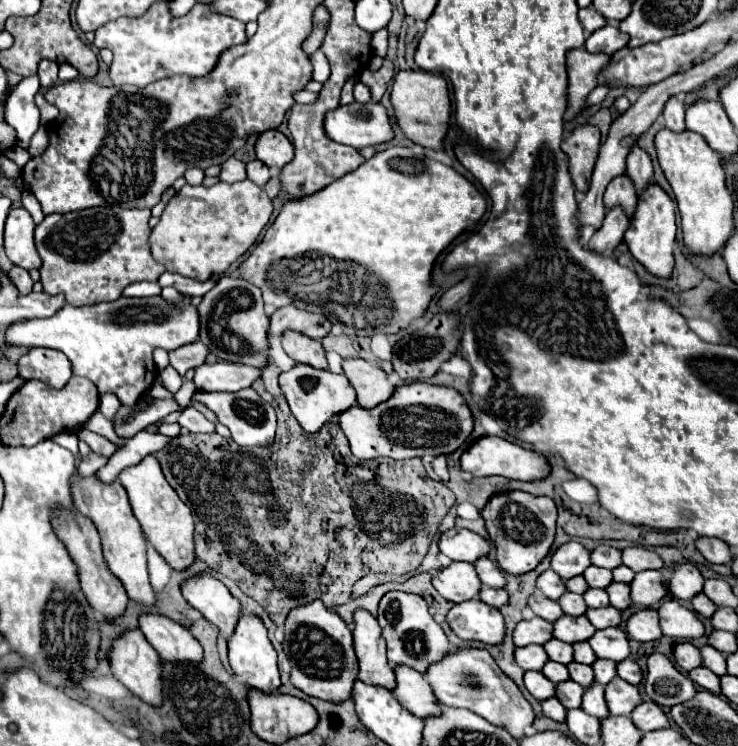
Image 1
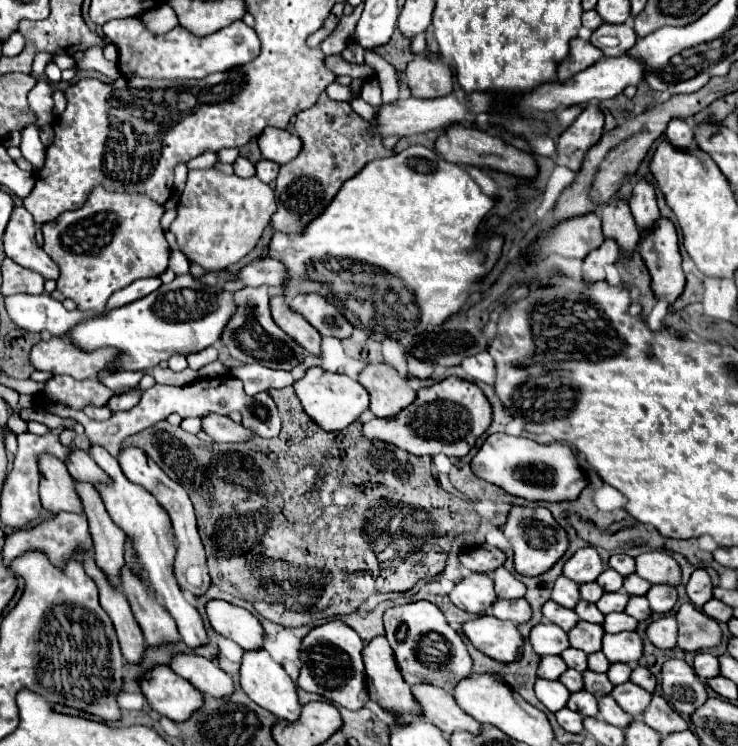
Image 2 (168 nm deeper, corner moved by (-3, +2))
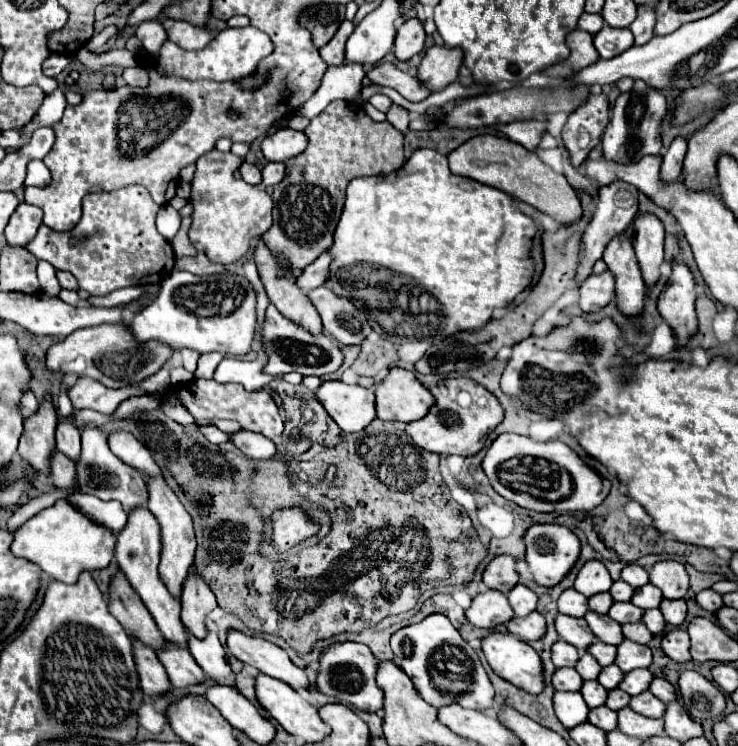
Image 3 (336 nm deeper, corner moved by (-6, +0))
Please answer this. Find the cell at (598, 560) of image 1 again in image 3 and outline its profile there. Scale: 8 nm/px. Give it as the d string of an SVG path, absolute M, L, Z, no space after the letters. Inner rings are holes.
M628 564L628 566L622 570L622 580L628 582L632 588L642 588L644 584L650 582L648 572L646 572L644 568L640 568L638 564Z

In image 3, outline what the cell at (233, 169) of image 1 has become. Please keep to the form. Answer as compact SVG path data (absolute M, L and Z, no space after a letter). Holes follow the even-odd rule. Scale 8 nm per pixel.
M244 162L244 164L240 166L240 174L242 174L242 180L248 182L248 184L252 184L252 186L262 184L262 174L260 174L260 170L258 170L254 164Z

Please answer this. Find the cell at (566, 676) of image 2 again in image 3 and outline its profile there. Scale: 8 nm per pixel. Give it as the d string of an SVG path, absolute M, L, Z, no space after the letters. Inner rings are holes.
M594 680L594 682L584 682L580 694L584 696L584 700L586 700L586 704L588 704L590 708L604 706L604 704L606 704L606 696L608 696L606 688L602 688L596 680Z

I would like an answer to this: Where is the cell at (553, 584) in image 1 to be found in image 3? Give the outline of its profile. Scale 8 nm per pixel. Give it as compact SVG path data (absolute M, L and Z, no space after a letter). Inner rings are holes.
M568 588L558 598L558 610L560 614L566 614L572 618L584 618L584 614L588 612L588 598L576 592L574 588Z

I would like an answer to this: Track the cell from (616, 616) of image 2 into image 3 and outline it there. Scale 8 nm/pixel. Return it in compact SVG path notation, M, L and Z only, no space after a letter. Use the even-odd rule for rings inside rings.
M638 622L638 624L624 624L622 630L624 630L624 636L628 640L634 640L638 644L648 644L652 640L652 632L642 622Z

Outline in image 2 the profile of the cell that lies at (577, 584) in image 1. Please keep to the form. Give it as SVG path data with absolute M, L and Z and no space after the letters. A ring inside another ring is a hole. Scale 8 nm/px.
M587 582L587 584L581 584L579 586L581 590L581 598L587 600L587 602L597 602L603 594L603 588L597 584L597 582Z

